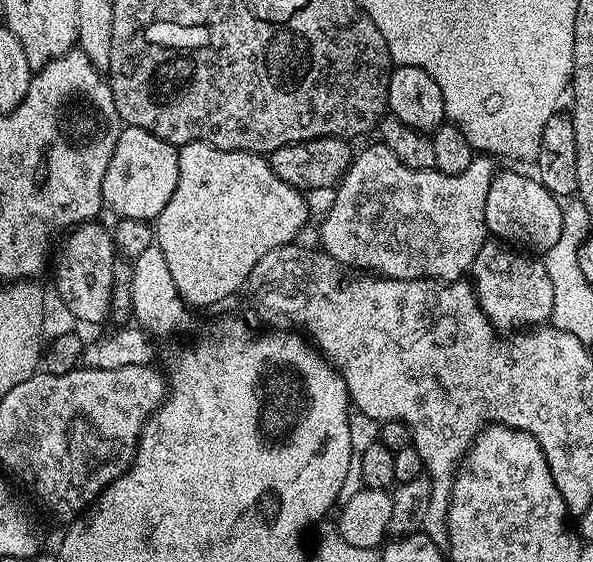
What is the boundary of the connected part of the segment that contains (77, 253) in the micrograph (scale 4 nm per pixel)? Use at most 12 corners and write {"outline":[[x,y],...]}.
{"outline":[[85,221],[63,238],[54,288],[77,322],[109,316],[118,256]]}

